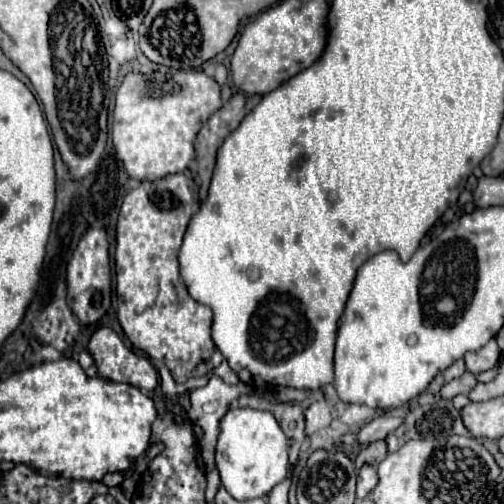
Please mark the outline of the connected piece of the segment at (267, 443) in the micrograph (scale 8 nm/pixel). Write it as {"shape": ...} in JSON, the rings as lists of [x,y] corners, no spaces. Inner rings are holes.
{"shape":[[[230,408],[222,418],[216,446],[216,468],[222,486],[236,500],[264,498],[288,476],[288,442],[276,418],[252,408]]]}

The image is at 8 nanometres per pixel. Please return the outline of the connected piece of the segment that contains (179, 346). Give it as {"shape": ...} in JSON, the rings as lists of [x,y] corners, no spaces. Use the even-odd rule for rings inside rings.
{"shape":[[[170,174],[154,182],[142,182],[138,188],[130,190],[122,202],[116,228],[116,294],[118,294],[118,320],[128,336],[128,340],[146,352],[150,358],[164,362],[172,372],[176,382],[186,382],[188,378],[206,376],[220,362],[222,354],[216,352],[216,346],[210,338],[212,310],[204,304],[198,304],[186,290],[180,272],[178,272],[178,250],[182,246],[184,232],[192,216],[200,210],[198,186],[186,174]]]}

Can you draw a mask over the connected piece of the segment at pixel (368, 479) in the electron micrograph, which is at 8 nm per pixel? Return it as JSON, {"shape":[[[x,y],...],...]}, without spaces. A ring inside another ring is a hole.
{"shape":[[[362,466],[360,474],[358,474],[358,488],[356,488],[356,494],[358,498],[366,498],[378,484],[378,474],[376,474],[376,468],[372,466]]]}

